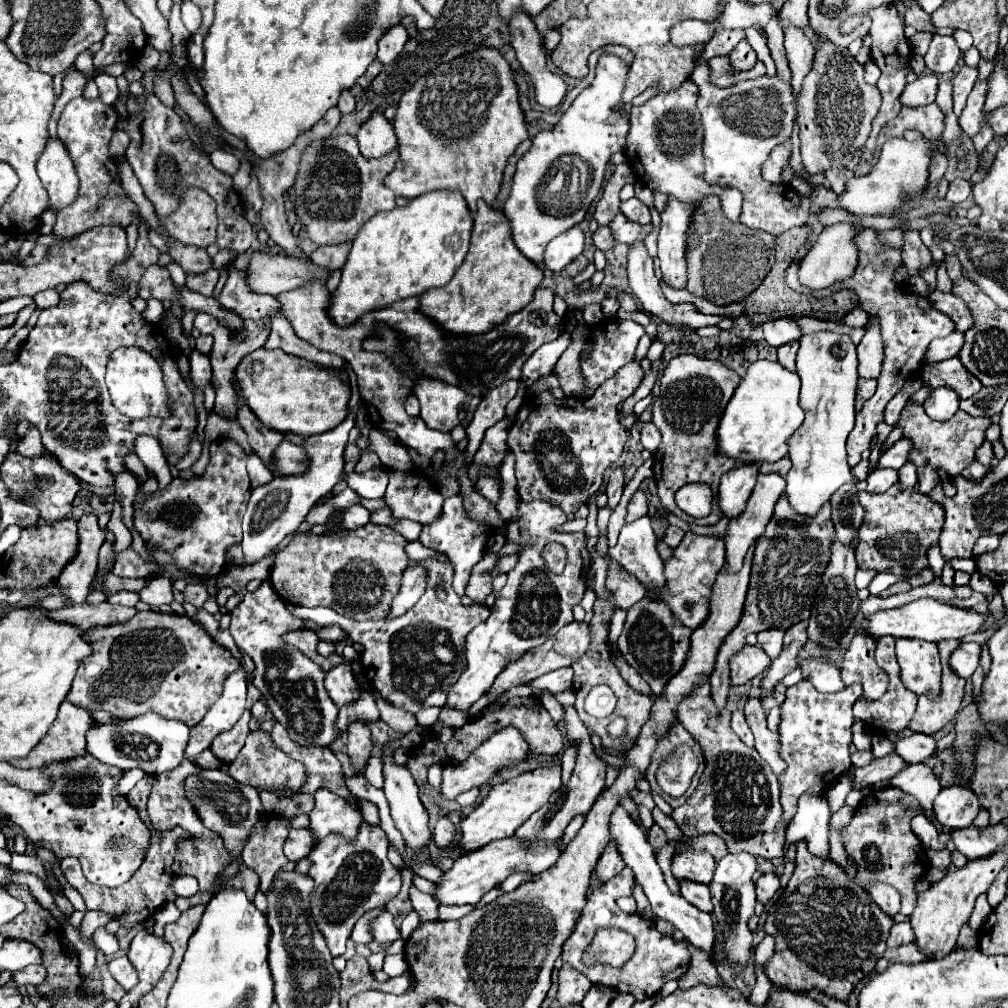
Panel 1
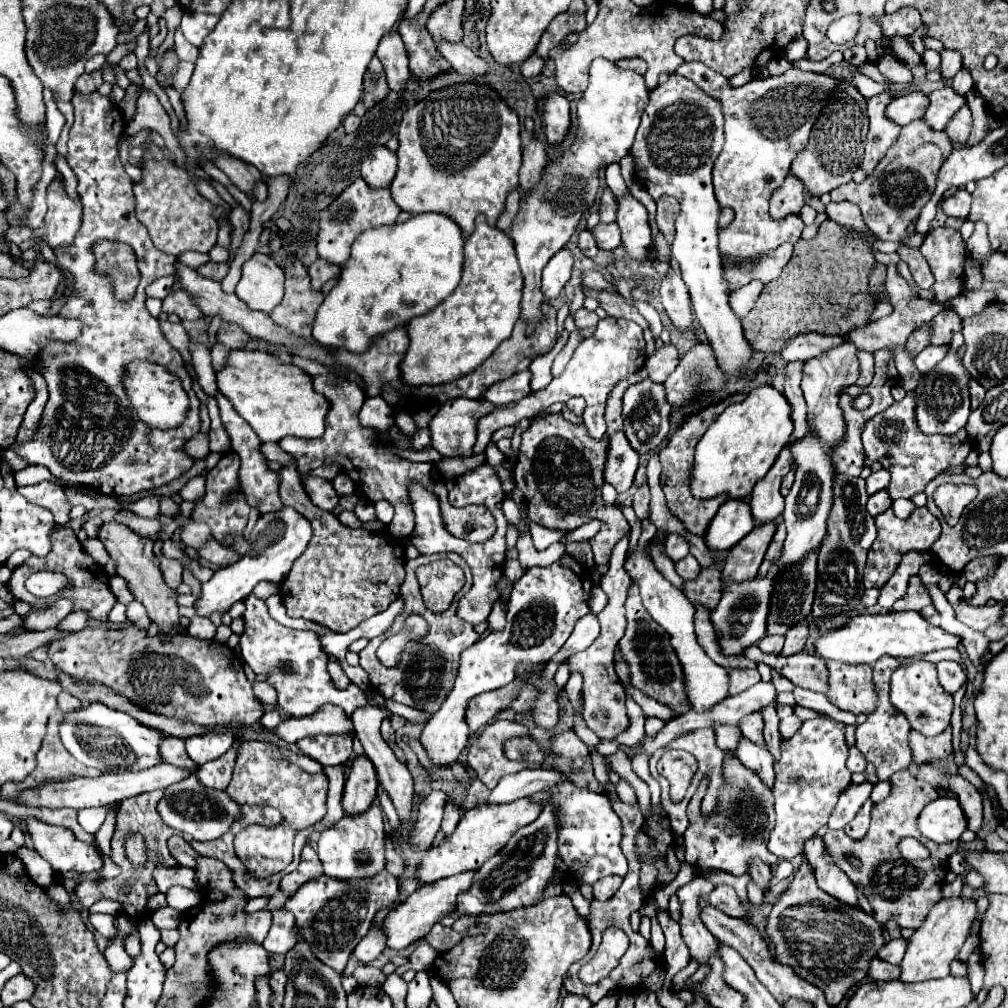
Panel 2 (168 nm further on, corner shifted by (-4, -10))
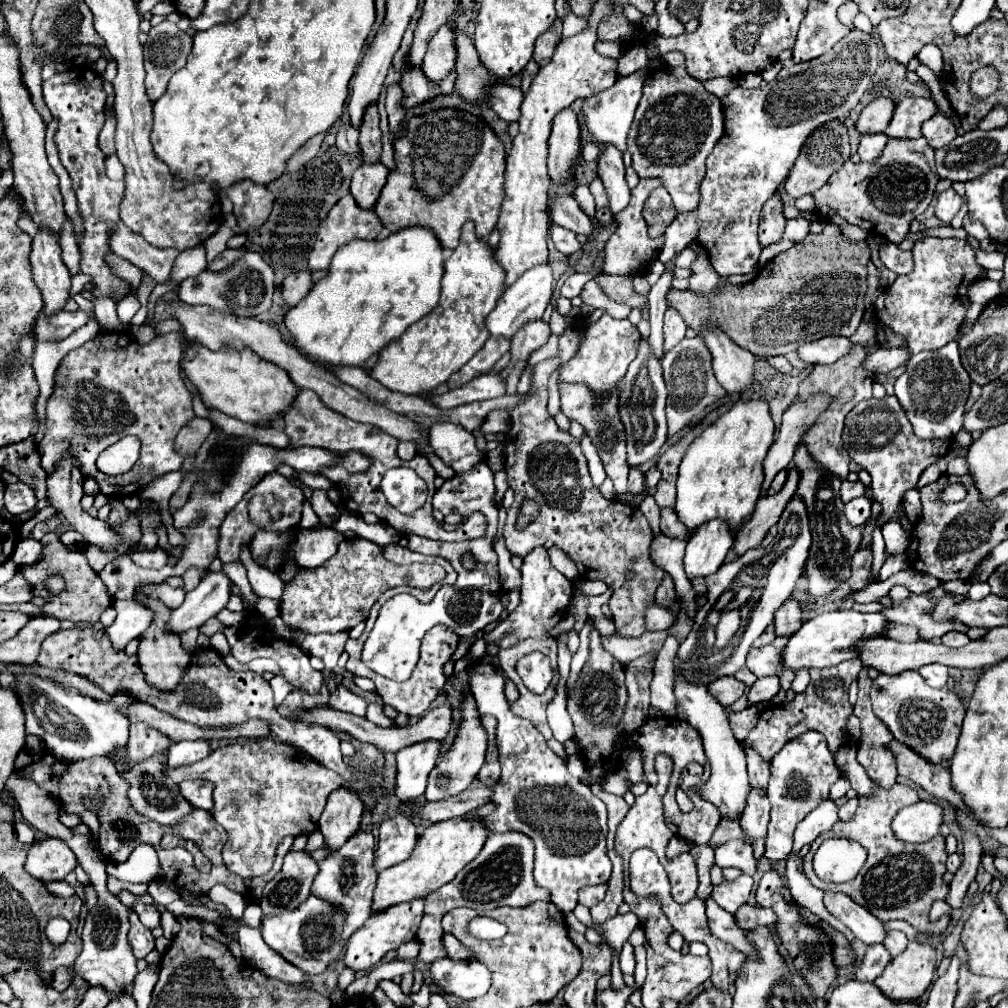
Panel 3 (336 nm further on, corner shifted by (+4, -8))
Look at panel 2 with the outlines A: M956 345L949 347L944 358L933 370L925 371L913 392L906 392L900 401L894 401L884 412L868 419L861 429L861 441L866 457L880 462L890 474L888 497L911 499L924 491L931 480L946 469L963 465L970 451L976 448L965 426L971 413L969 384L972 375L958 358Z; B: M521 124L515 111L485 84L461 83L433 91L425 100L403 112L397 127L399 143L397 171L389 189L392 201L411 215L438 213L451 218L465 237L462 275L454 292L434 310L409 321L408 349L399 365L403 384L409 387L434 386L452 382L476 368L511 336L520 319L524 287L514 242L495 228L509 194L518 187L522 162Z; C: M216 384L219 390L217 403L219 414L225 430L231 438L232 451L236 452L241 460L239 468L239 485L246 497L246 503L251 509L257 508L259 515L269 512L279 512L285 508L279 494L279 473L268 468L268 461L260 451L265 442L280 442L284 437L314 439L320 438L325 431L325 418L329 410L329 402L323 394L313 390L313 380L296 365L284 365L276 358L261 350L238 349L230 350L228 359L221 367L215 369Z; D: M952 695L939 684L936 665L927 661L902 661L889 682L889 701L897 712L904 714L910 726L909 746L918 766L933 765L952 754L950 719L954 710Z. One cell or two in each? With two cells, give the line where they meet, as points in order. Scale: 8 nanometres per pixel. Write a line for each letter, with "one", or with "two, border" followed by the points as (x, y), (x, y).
A: two, border (913, 391), (916, 425), (923, 433), (951, 435), (960, 429), (964, 429)
B: two, border (494, 227), (487, 223), (485, 215), (482, 213), (474, 220), (474, 229), (465, 239)
C: two, border (219, 393), (225, 397), (232, 408), (263, 442)
D: two, border (949, 727), (934, 736), (925, 736), (914, 729), (911, 730)

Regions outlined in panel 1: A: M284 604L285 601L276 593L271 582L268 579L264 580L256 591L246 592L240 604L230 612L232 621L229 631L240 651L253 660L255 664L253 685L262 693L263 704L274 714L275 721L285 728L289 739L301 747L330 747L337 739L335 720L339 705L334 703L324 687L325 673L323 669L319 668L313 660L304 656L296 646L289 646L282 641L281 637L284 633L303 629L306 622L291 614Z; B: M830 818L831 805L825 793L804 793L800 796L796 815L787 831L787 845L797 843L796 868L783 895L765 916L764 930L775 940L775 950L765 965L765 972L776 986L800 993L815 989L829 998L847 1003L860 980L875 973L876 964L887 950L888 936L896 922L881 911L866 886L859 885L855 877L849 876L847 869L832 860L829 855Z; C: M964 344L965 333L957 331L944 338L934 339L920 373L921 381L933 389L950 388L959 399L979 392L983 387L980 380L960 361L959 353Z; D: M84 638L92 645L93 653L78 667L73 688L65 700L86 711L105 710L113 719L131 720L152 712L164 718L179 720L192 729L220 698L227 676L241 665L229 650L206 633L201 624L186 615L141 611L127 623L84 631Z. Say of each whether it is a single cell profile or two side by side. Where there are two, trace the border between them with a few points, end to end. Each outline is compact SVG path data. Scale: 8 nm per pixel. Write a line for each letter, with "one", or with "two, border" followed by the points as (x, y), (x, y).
A: one
B: two, border (797, 843), (803, 840), (807, 848), (813, 853), (828, 855)
C: two, border (958, 355), (933, 363), (925, 363)
D: one

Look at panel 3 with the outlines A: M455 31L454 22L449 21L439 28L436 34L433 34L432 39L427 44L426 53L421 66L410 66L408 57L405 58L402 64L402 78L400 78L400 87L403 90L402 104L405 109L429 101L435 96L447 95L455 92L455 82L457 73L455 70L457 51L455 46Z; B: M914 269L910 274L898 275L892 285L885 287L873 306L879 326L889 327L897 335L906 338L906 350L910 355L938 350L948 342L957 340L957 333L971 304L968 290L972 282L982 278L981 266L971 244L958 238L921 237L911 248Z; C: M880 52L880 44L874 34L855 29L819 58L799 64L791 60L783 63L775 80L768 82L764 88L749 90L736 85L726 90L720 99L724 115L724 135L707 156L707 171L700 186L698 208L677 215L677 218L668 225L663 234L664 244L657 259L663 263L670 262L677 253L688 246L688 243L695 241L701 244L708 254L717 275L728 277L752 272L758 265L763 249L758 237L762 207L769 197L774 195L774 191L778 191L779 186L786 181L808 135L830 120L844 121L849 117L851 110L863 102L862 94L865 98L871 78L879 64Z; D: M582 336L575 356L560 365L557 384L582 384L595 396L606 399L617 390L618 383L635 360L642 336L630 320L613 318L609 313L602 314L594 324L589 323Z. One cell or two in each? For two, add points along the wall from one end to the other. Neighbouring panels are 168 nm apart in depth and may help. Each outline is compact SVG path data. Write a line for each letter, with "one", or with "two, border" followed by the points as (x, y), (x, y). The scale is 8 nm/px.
A: two, border (421, 66), (423, 73), (434, 82), (443, 79), (454, 69)
B: one
C: one
D: one

